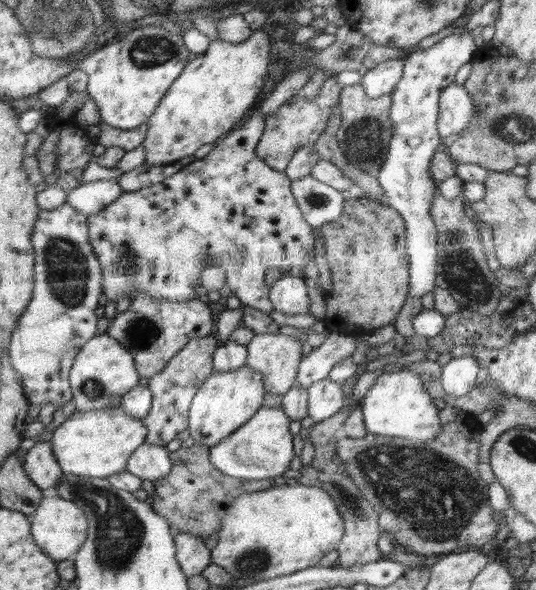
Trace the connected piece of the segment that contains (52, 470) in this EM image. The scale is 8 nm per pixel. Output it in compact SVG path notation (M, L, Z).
M50 442L36 443L23 457L26 475L32 483L42 491L54 487L62 477L63 471L53 454Z

